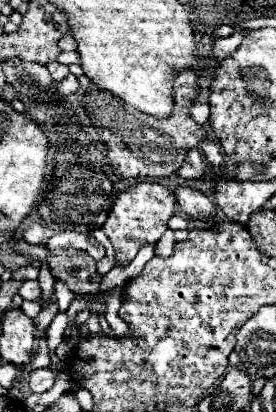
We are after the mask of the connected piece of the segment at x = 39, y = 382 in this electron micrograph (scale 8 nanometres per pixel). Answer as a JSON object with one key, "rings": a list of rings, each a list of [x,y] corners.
{"rings":[[[39,368],[29,374],[29,388],[35,394],[43,394],[53,386],[53,370],[51,368]]]}

